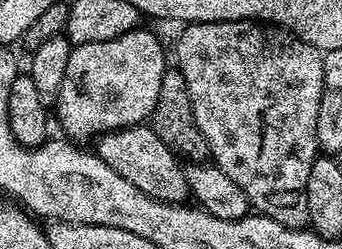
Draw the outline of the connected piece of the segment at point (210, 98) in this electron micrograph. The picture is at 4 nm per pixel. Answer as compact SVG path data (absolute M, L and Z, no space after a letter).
M197 21L183 26L176 41L175 64L186 79L198 131L208 144L211 160L242 191L257 214L291 229L308 225L306 179L318 156L318 107L324 90L324 53L286 29L258 21Z

